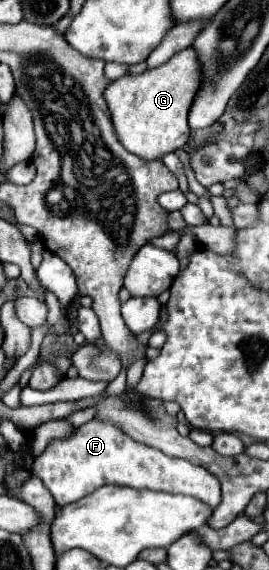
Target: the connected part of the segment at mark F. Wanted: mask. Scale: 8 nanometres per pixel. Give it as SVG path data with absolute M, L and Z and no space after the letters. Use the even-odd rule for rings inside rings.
M96 419L76 427L66 439L54 439L44 453L34 459L32 473L50 489L54 501L62 507L94 493L102 485L182 493L208 503L212 509L220 503L220 481L210 471L186 459L168 457L154 447L130 439L118 427Z

